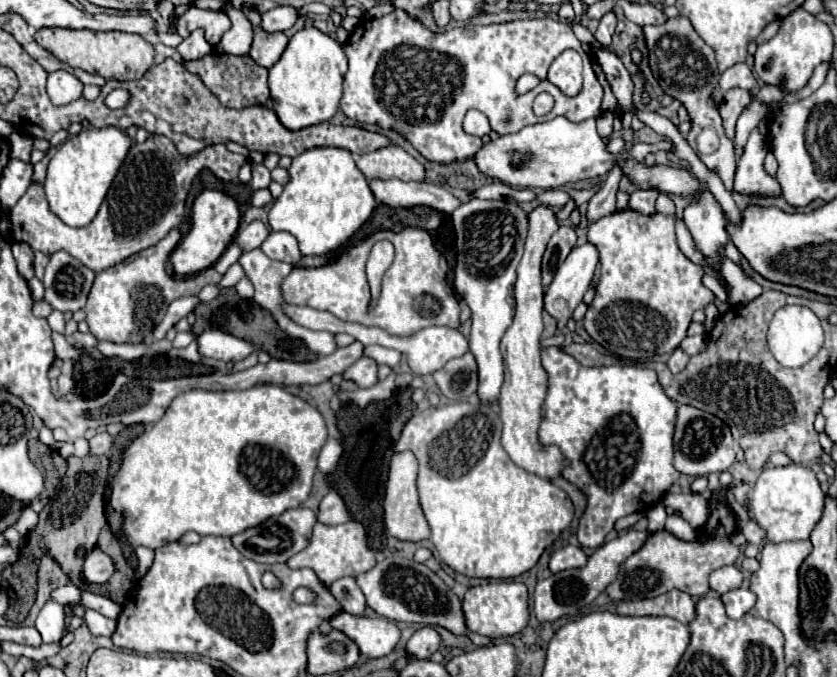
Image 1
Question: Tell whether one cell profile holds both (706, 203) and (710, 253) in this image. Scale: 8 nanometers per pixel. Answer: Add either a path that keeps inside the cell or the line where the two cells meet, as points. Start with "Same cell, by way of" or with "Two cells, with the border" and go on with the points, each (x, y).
Same cell, by way of (710, 228)

